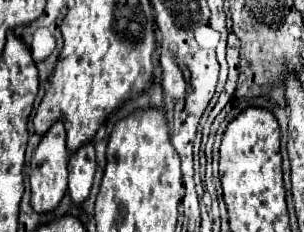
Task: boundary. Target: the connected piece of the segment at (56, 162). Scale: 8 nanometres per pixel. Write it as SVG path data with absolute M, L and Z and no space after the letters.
M58 120L50 126L50 130L42 136L38 148L34 150L32 162L30 162L30 190L32 190L32 208L36 212L50 212L54 210L62 196L66 194L66 180L68 180L68 148L66 148L66 132L64 124Z

